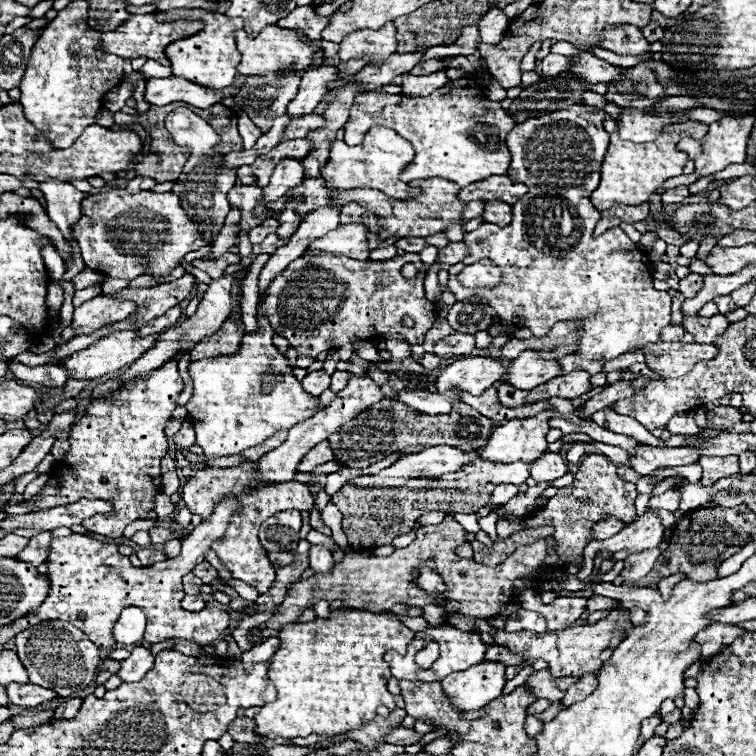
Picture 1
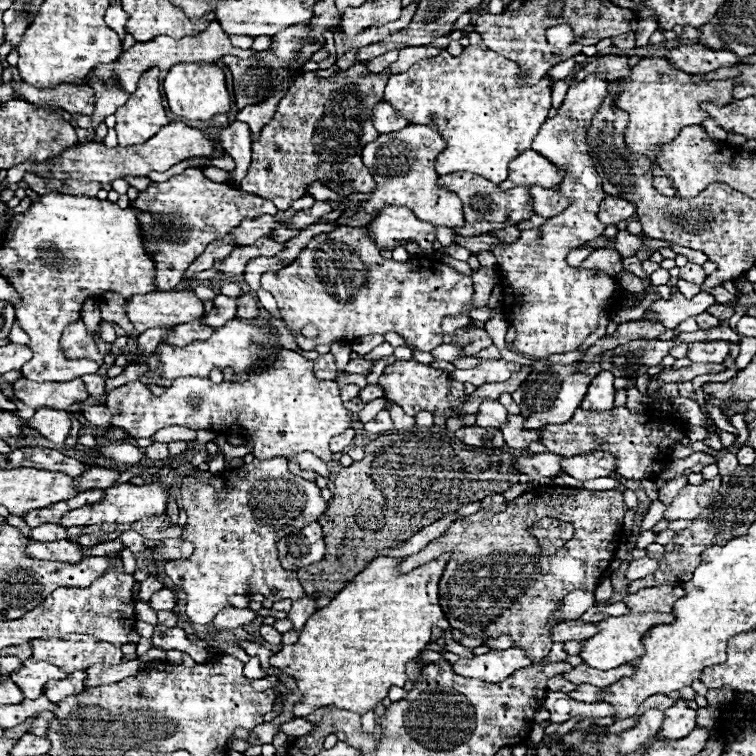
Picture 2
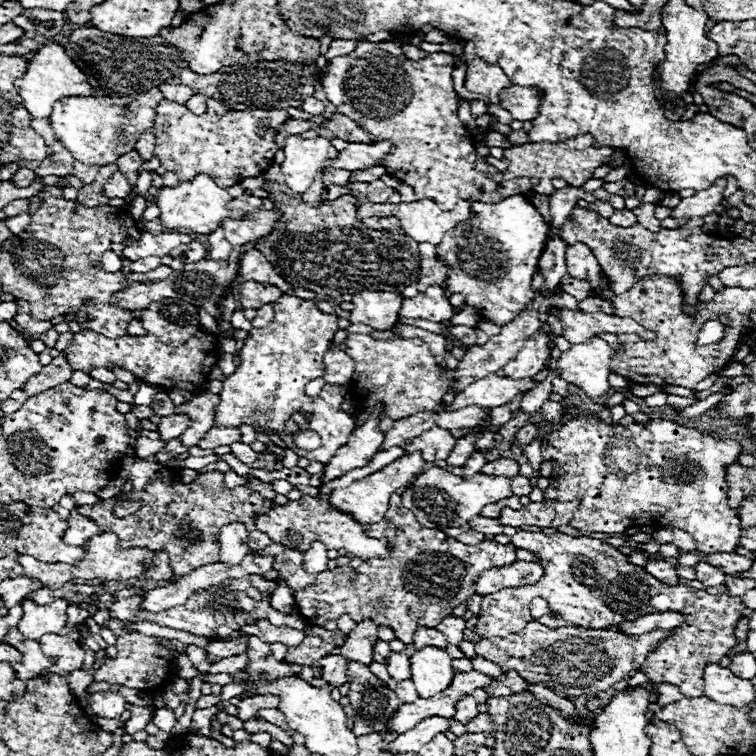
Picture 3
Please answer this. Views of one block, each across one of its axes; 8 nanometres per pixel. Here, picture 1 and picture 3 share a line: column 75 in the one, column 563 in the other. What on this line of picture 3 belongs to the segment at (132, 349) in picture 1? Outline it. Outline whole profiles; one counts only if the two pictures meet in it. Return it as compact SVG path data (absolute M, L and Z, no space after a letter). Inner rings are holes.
M592 338L586 344L572 344L558 360L550 360L548 368L568 384L578 386L588 398L600 398L610 390L608 376L614 354L608 342Z

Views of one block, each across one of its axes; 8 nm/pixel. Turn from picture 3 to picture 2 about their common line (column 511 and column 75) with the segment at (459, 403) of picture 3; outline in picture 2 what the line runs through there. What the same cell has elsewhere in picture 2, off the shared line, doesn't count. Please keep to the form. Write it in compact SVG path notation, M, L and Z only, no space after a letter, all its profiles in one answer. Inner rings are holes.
M20 378L18 382L14 382L14 394L26 406L32 406L32 408L50 406L58 410L68 410L74 402L82 402L88 398L88 392L80 378L62 382L62 384L32 382L32 380Z

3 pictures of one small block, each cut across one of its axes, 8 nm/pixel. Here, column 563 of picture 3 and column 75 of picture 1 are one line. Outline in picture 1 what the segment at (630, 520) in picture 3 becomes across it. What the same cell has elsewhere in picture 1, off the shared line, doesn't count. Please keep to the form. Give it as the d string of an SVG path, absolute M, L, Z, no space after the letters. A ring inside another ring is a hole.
M182 354L146 378L114 392L108 400L90 402L86 416L74 424L68 436L72 446L68 456L62 462L55 463L52 470L54 478L50 478L50 484L36 494L34 512L70 504L81 498L112 500L114 512L98 514L84 522L88 532L108 538L122 538L122 532L130 522L146 518L146 512L154 508L154 500L162 492L160 458L168 452L164 426L172 418L178 394L184 390L176 364L180 358Z

